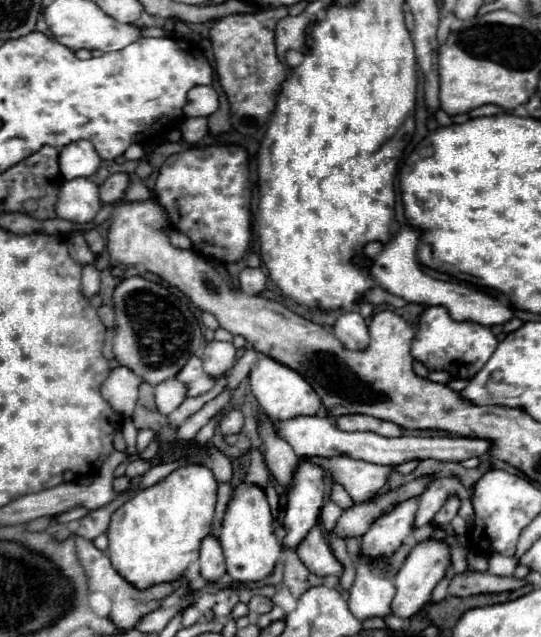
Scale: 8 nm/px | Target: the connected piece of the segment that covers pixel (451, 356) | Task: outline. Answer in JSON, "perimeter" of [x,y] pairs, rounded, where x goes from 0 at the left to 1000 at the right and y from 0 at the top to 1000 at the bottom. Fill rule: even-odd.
{"perimeter":[[[795,480],[780,490],[776,512],[762,540],[762,559],[787,571],[795,581],[824,581],[839,593],[869,593],[902,568],[917,543],[921,534],[913,531],[906,515],[887,509],[843,505],[817,480]]]}

